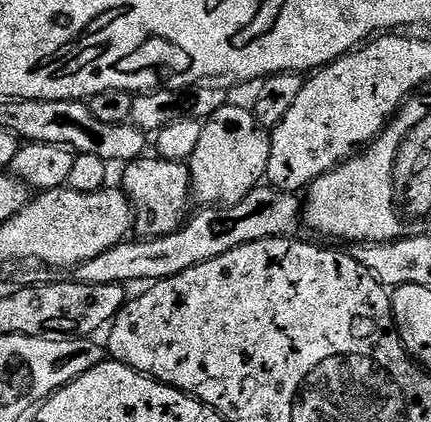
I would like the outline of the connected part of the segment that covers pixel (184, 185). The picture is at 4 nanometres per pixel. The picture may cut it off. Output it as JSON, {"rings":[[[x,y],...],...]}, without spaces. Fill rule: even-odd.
{"rings":[[[142,157],[124,164],[123,190],[133,205],[133,221],[138,236],[157,239],[160,235],[175,233],[182,226],[181,214],[191,200],[191,180],[185,163],[176,163],[160,157]]]}

